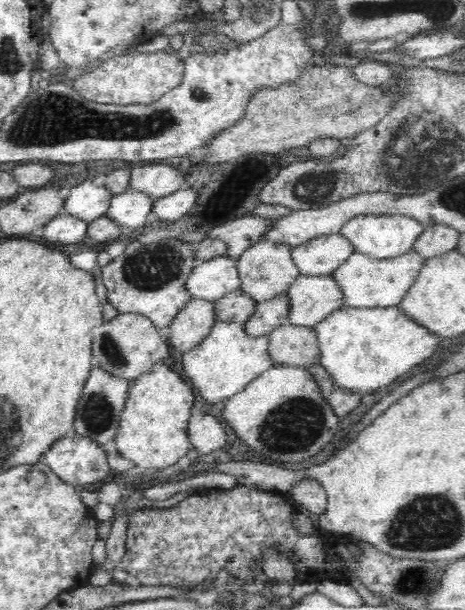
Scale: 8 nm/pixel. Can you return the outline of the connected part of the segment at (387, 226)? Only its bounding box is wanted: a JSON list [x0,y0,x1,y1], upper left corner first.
[340,214,425,259]

